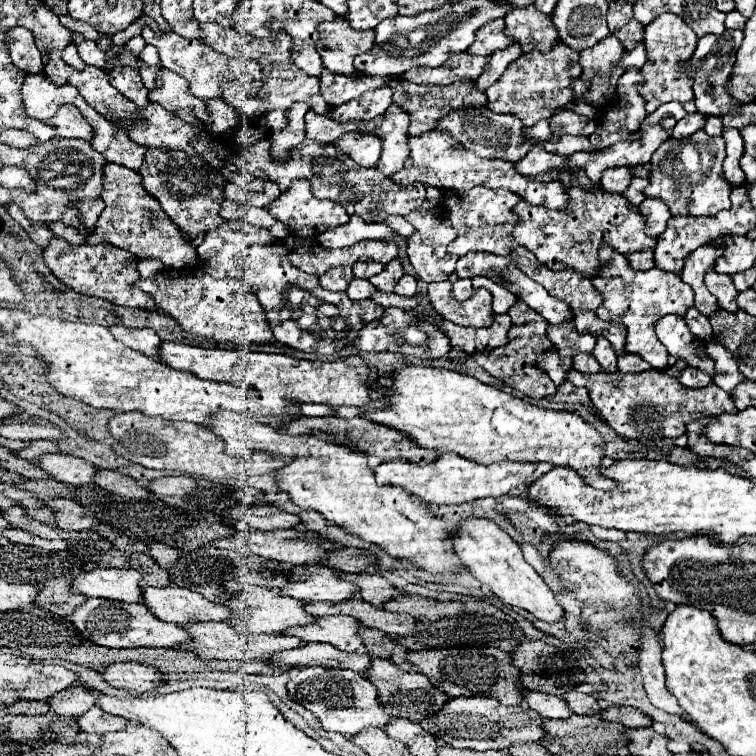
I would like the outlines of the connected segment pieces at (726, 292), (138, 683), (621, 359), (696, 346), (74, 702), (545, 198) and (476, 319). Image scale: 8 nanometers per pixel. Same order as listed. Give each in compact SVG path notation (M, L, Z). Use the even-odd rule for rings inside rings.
M710 270L706 274L706 286L708 290L718 298L718 306L722 310L728 310L728 312L738 312L738 306L736 306L736 288L732 284L732 278L726 276L726 274L716 274L714 270Z
M136 662L112 664L102 672L102 678L110 686L122 688L128 692L136 692L136 694L146 694L146 692L154 690L158 684L162 684L160 676L162 674L156 668L136 664Z
M622 352L618 356L618 370L620 372L642 372L642 370L648 370L648 362L642 360L640 356L636 354L628 354L628 352Z
M674 314L662 316L662 320L658 320L656 324L656 336L666 346L670 356L682 358L690 368L706 370L714 378L716 374L714 360L702 352L706 350L704 344L696 336L692 336L684 318L674 316Z
M78 684L78 686L70 686L66 690L56 692L50 698L46 698L46 704L50 706L52 714L78 718L90 706L94 706L94 694L88 688L84 688L84 686Z
M432 130L422 136L414 136L410 138L408 144L412 148L414 162L412 162L412 168L402 168L400 172L392 176L396 184L408 186L414 182L422 182L424 186L434 186L434 188L454 190L454 192L468 192L470 188L476 188L476 186L506 188L514 194L520 194L530 204L542 204L546 208L566 208L568 206L568 196L560 182L542 184L542 182L536 182L536 180L530 180L518 174L510 162L474 156L470 150L462 148L446 130Z
M449 280L428 284L428 298L440 318L452 320L460 326L488 326L494 320L492 294L488 290L474 290L474 296L466 302L458 302L452 296Z

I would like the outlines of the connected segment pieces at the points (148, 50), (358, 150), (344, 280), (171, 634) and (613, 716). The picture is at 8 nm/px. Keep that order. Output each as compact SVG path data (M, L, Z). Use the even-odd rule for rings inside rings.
M146 45L141 52L140 55L141 60L144 60L146 64L150 64L150 66L158 66L160 63L160 58L158 51L152 45Z
M350 132L340 136L332 144L336 148L342 148L342 152L346 152L346 156L350 156L358 166L366 166L366 168L378 162L378 156L382 152L382 142L370 134Z
M332 268L332 270L326 272L324 276L320 276L320 284L322 284L322 288L326 288L326 290L342 292L342 290L348 288L348 284L350 284L352 278L354 278L352 268Z
M86 598L70 616L70 622L76 630L90 638L98 646L106 648L136 648L136 646L154 646L154 648L174 648L180 642L188 642L190 634L178 624L166 624L154 618L142 604L126 604L116 600Z
M608 706L600 712L602 720L612 720L612 722L620 722L628 728L638 728L638 726L652 726L652 720L642 714L636 708L628 708L628 706Z

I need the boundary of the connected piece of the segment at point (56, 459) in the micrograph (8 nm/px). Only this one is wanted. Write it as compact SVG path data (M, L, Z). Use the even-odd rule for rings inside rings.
M44 454L38 460L32 460L32 464L42 468L56 482L72 486L88 484L96 474L96 468L90 462L64 454Z

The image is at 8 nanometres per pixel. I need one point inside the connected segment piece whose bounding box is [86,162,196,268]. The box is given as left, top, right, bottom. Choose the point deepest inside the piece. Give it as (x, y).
(133, 220)

